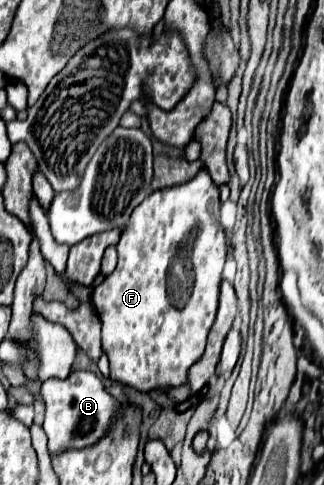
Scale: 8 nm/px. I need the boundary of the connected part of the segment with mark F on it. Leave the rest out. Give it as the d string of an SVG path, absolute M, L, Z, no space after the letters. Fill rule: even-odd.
M202 169L192 181L184 183L184 187L168 187L168 191L154 191L152 195L148 195L144 199L144 203L140 203L140 207L136 207L136 211L132 213L128 227L124 229L116 249L118 249L116 269L104 279L104 283L94 287L94 291L92 291L92 305L96 307L98 317L102 321L102 351L106 353L106 357L110 361L110 379L120 381L124 385L130 385L130 387L138 389L140 393L148 393L156 387L182 387L188 383L190 367L202 359L208 331L216 319L222 269L224 269L226 253L228 253L228 243L224 237L224 229L220 225L220 193L218 193L218 187L214 187L206 169Z

